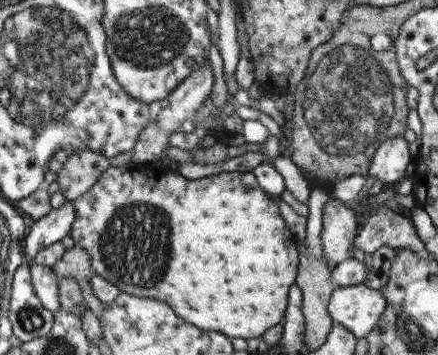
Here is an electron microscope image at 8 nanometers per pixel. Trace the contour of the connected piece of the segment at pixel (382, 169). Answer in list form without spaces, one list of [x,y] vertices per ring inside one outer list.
[[[402,136],[382,143],[373,155],[367,176],[384,183],[401,182],[406,174],[406,167],[415,162],[408,144]]]

